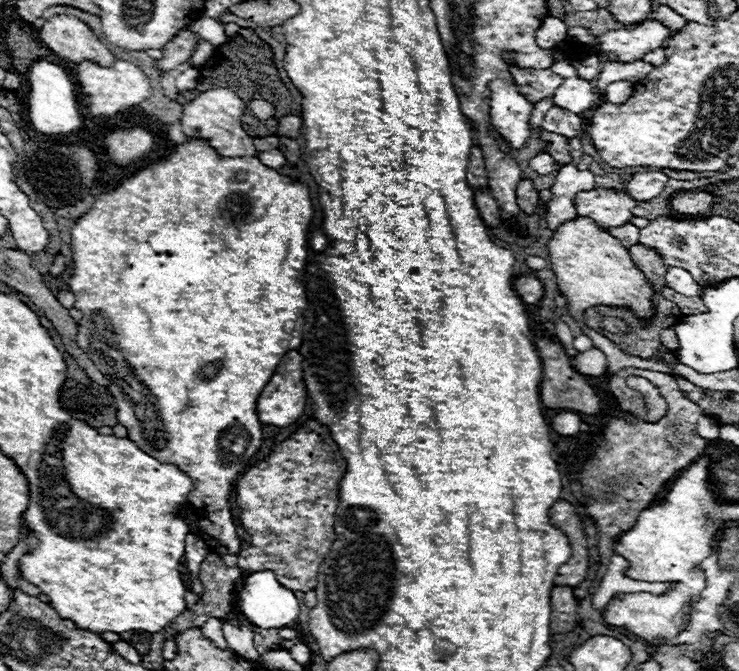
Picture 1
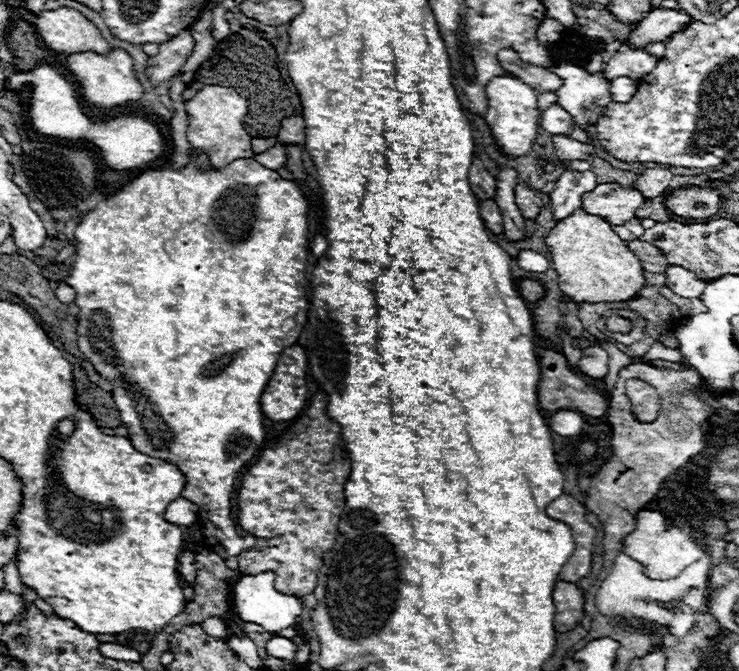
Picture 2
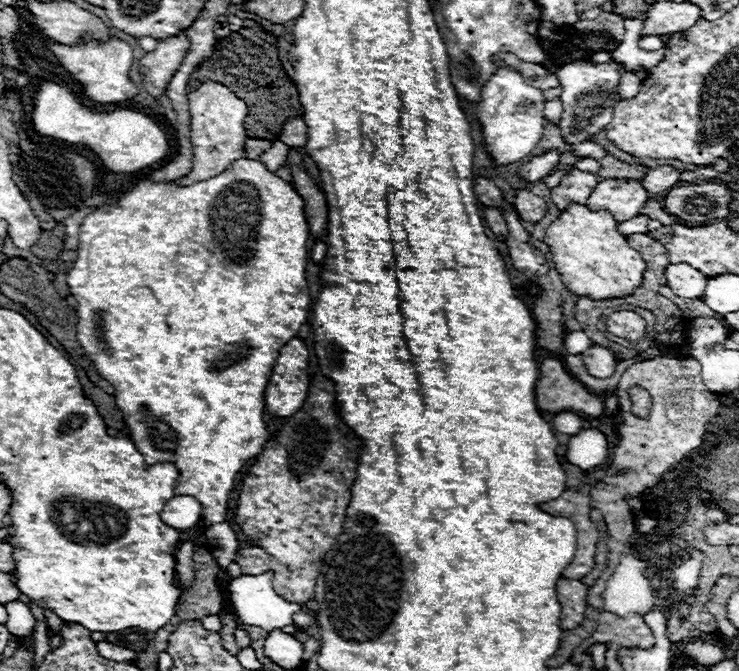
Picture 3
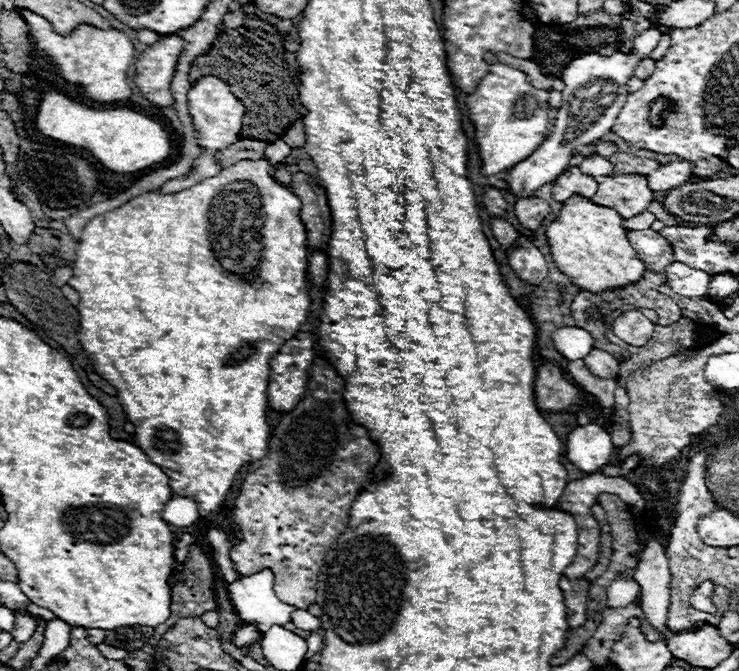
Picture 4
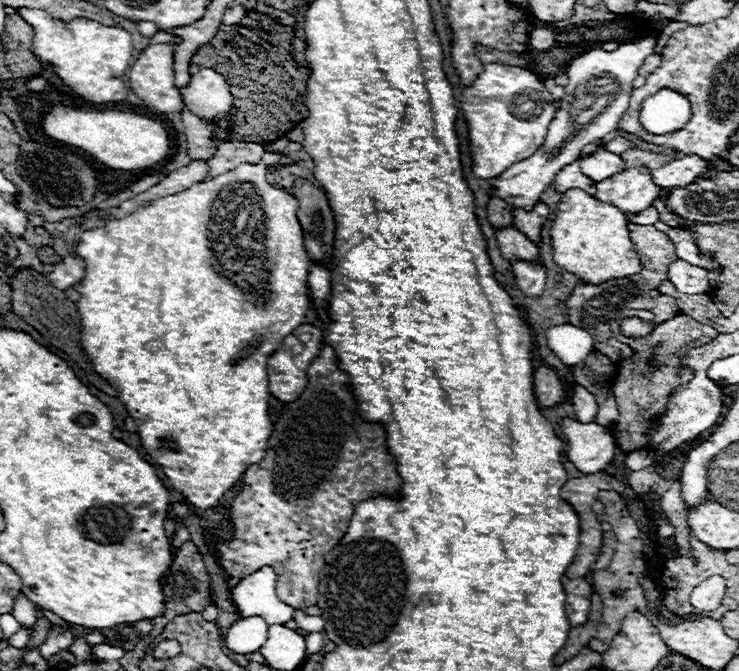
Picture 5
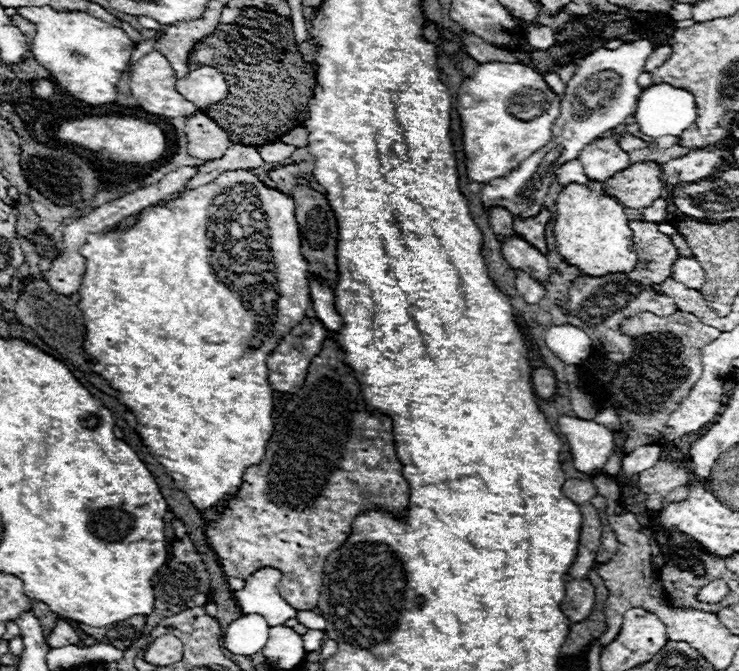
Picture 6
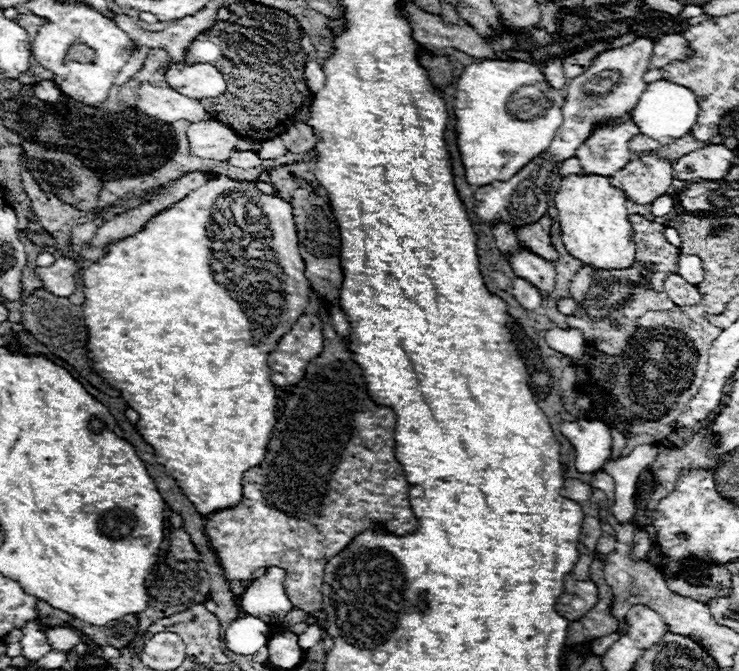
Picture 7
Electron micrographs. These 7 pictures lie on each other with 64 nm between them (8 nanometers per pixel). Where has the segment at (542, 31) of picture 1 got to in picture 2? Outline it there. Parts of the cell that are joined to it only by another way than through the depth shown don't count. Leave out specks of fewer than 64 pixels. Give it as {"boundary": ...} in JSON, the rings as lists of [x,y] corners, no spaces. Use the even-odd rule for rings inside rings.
{"boundary":[[[544,18],[542,24],[540,24],[540,28],[538,28],[538,34],[536,36],[538,36],[538,40],[540,40],[542,46],[550,46],[550,44],[554,44],[554,42],[560,40],[560,36],[562,36],[564,30],[566,28],[560,22],[550,20],[550,18]]]}

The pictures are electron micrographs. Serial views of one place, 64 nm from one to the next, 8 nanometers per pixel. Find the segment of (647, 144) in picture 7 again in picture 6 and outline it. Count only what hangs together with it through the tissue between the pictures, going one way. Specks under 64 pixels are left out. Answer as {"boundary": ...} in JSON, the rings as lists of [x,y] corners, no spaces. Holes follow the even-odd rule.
{"boundary":[[[624,136],[620,144],[622,144],[622,148],[624,148],[626,152],[638,150],[638,148],[648,148],[648,146],[650,146],[650,142],[646,142],[646,140],[638,138],[638,136]]]}

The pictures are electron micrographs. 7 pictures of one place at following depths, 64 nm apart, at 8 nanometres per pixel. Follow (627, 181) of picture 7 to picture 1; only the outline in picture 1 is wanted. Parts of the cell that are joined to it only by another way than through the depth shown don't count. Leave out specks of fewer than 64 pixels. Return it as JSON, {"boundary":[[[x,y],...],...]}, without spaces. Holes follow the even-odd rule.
{"boundary":[[[594,188],[576,196],[578,216],[594,218],[602,228],[622,226],[624,222],[630,222],[630,210],[634,206],[638,206],[638,202],[632,196],[628,196],[624,190],[614,188]]]}

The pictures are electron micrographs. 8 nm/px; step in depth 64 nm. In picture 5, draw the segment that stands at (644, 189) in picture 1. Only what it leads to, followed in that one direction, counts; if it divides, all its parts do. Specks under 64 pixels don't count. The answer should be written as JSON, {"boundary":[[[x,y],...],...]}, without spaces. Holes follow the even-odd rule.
{"boundary":[[[690,154],[690,156],[670,160],[668,164],[658,168],[656,172],[652,172],[652,178],[662,188],[688,186],[696,178],[700,178],[700,176],[704,176],[708,172],[708,164],[710,164],[710,160],[704,160],[704,158],[696,156],[696,154]]]}

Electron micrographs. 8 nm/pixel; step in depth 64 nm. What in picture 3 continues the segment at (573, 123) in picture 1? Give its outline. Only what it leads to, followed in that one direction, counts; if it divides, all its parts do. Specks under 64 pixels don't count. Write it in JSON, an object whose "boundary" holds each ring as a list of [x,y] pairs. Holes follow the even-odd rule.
{"boundary":[[[558,98],[548,100],[548,102],[546,102],[546,110],[544,110],[544,114],[546,114],[548,120],[552,120],[554,124],[558,124],[560,114],[562,114],[562,104],[560,104],[560,100],[558,100]]]}

